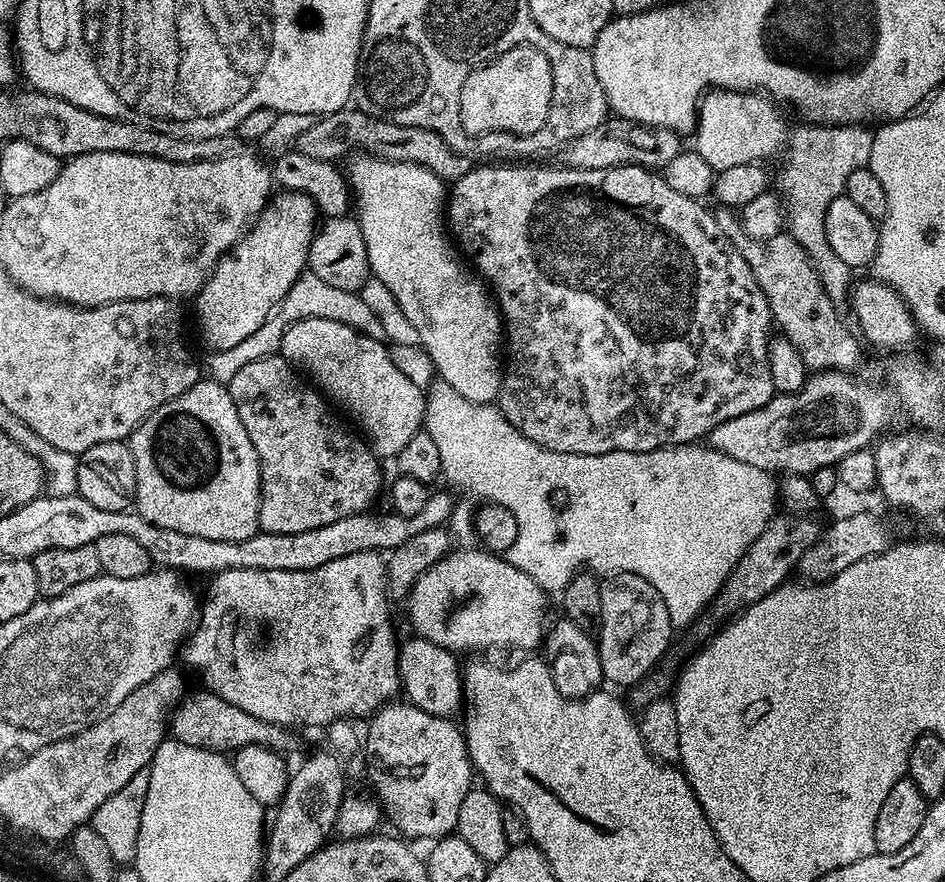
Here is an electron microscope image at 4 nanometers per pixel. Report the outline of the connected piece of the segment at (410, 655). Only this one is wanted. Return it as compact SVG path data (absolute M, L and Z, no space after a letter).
M411 639L405 644L403 641L398 648L398 674L403 695L408 695L405 696L407 703L443 720L459 717L464 702L464 677L462 664L456 661L459 660L457 653L429 640Z

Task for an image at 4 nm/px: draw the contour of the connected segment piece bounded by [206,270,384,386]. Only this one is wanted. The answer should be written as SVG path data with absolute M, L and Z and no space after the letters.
M306 270L299 280L294 282L294 286L290 286L286 298L282 298L282 302L278 302L278 306L272 309L266 322L262 322L262 326L258 326L258 330L250 334L250 338L238 342L238 346L230 346L230 350L218 350L209 355L208 364L206 360L207 375L219 384L227 386L234 378L234 374L242 370L242 366L247 366L249 362L258 362L258 358L277 355L280 351L282 334L286 334L286 330L294 322L306 318L330 318L330 322L342 322L342 326L350 326L367 336L377 338L384 336L382 322L378 322L374 310L370 310L370 306L362 302L359 292L337 290L335 286L329 286L328 283L322 282L322 278Z

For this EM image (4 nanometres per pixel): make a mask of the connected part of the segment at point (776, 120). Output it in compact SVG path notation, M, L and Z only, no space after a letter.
M709 91L698 105L694 151L702 154L713 170L767 161L767 156L774 155L784 140L784 124L780 121L779 110L767 95L759 91Z

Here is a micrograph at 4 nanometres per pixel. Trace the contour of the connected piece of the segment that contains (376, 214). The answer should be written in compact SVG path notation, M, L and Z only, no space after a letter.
M371 154L352 158L346 167L346 179L354 193L354 219L360 223L366 242L371 275L386 282L398 306L402 306L402 314L418 330L419 345L430 354L437 377L454 386L462 398L470 398L470 402L493 403L500 395L502 379L502 317L485 281L461 259L446 231L445 181L420 164L383 160Z

